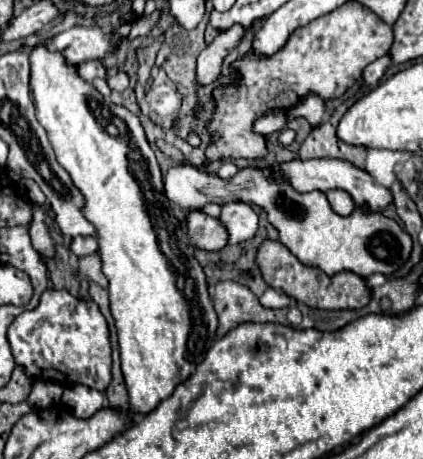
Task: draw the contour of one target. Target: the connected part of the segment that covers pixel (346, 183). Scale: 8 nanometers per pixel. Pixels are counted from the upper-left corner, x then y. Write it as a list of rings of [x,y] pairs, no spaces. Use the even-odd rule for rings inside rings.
[[[318,158],[318,160],[290,160],[286,164],[276,164],[272,166],[274,170],[274,176],[276,178],[282,178],[282,176],[288,176],[292,186],[298,190],[298,192],[310,192],[310,190],[320,190],[320,192],[328,192],[332,188],[342,188],[346,192],[350,192],[350,196],[354,198],[356,204],[362,204],[366,202],[370,206],[370,210],[378,212],[378,210],[384,210],[388,204],[390,204],[390,192],[388,188],[380,186],[366,170],[362,168],[356,168],[354,164],[350,164],[348,160],[338,160],[338,158]]]

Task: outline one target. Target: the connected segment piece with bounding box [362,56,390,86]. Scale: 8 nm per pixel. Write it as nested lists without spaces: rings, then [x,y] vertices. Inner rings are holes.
[[[382,56],[382,58],[378,58],[376,62],[372,62],[370,66],[366,66],[364,72],[362,72],[362,82],[364,82],[364,86],[374,86],[374,84],[382,78],[384,70],[388,68],[388,64],[390,64],[390,58],[388,58],[388,56]]]

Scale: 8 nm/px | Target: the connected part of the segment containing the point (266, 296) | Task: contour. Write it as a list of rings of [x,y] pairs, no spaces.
[[[268,288],[268,290],[260,296],[260,304],[266,306],[266,308],[288,308],[290,298],[288,298],[284,292],[280,292],[280,290]]]

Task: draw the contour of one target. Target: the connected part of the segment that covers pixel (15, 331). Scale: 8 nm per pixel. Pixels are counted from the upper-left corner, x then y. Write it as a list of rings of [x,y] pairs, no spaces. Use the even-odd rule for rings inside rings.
[[[48,288],[40,296],[40,302],[34,310],[24,310],[8,328],[8,342],[16,364],[26,368],[26,374],[34,380],[54,380],[58,384],[84,384],[96,390],[104,390],[110,384],[110,366],[112,366],[112,348],[110,334],[104,316],[92,300],[78,300],[68,290]]]

